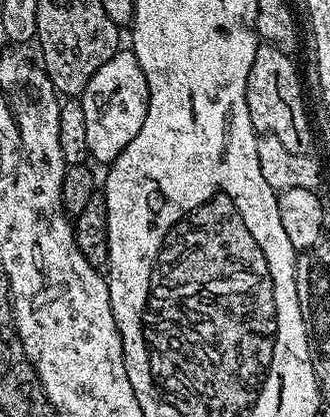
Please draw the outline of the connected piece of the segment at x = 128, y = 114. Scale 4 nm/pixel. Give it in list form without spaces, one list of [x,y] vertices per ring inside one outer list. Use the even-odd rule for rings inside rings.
[[[131,49],[117,50],[116,55],[94,72],[82,101],[86,112],[86,148],[91,161],[110,164],[138,136],[138,128],[142,128],[148,111],[148,81]]]

